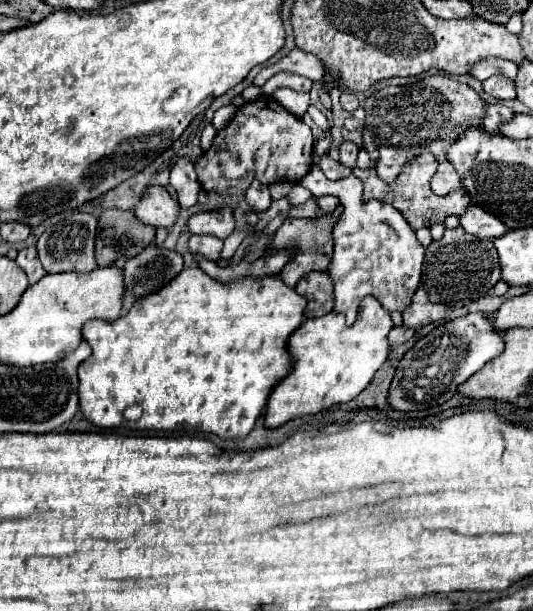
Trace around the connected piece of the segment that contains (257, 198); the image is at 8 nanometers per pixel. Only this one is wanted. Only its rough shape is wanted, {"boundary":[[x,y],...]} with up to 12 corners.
{"boundary":[[251,183],[245,201],[255,213],[271,205],[269,187]]}

